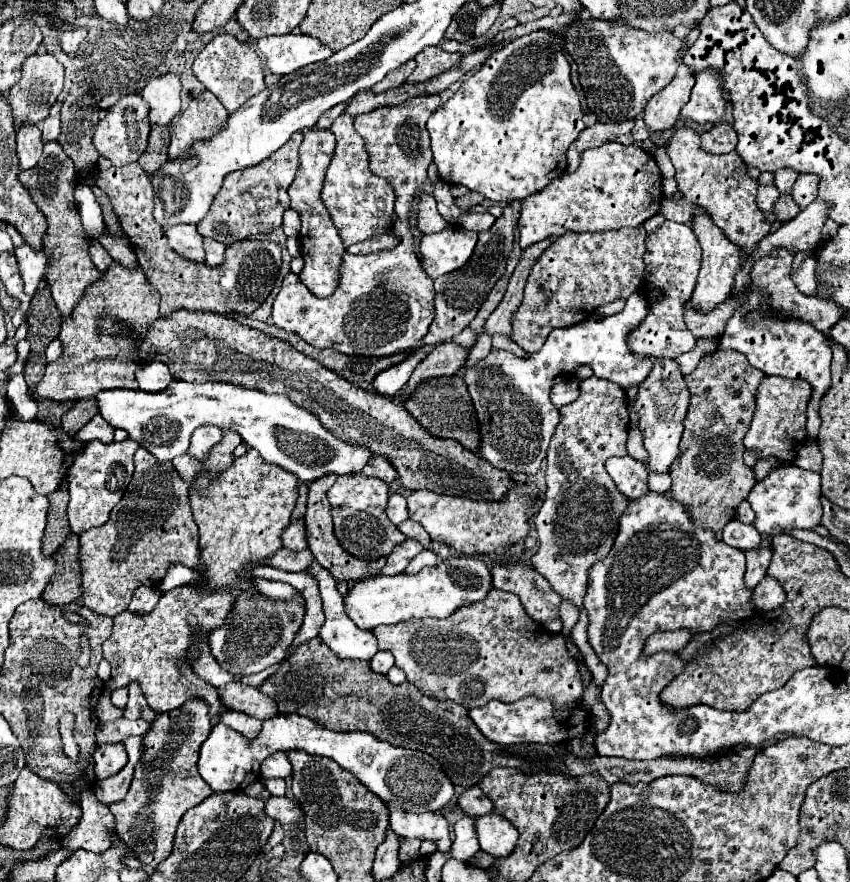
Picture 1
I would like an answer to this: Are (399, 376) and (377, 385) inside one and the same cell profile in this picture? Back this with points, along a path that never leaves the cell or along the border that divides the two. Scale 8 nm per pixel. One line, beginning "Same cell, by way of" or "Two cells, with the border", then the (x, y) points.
Same cell, by way of (388, 383)

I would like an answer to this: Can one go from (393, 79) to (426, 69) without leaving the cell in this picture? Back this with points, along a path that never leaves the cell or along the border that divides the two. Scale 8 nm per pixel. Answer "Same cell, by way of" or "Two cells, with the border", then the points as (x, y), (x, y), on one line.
Two cells, with the border (407, 81), (407, 79), (410, 77), (410, 74), (412, 74), (412, 72), (414, 72), (414, 70), (416, 69), (417, 62), (415, 59)

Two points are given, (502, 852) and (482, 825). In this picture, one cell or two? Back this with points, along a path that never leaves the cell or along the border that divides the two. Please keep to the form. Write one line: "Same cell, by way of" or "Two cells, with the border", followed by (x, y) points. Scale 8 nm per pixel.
Same cell, by way of (492, 840)

